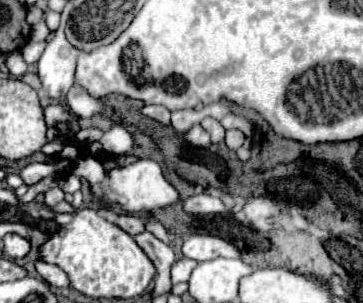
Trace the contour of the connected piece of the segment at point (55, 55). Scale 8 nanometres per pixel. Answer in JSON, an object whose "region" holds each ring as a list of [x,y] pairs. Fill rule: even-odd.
{"region":[[[59,29],[53,41],[47,43],[41,59],[37,61],[37,75],[51,99],[61,99],[73,87],[75,63],[79,51],[63,37],[63,29]]]}

